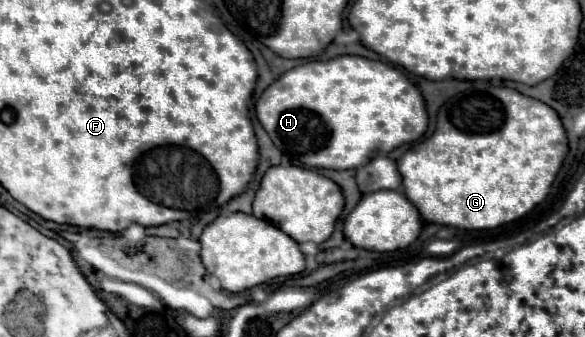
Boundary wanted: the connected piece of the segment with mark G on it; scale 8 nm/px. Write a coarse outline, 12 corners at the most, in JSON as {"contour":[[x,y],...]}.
{"contour":[[482,83],[398,159],[424,222],[496,229],[542,203],[558,113]]}

